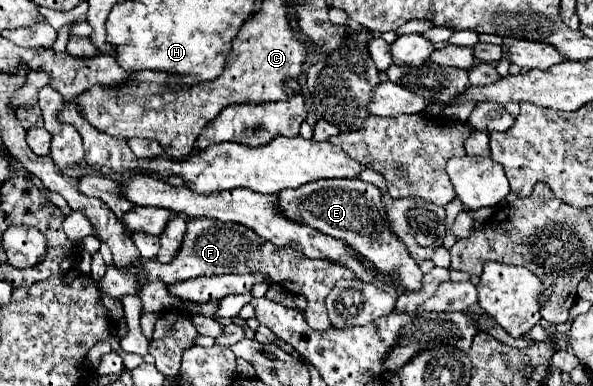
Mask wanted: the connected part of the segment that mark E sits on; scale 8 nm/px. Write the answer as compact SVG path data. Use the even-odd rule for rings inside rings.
M317 180L297 190L281 190L281 194L277 194L277 210L281 210L281 214L291 222L301 222L321 230L321 234L345 240L353 250L369 258L377 270L393 274L393 278L401 282L403 290L421 290L423 272L409 256L407 248L391 234L387 220L383 218L385 206L377 186L363 180Z

